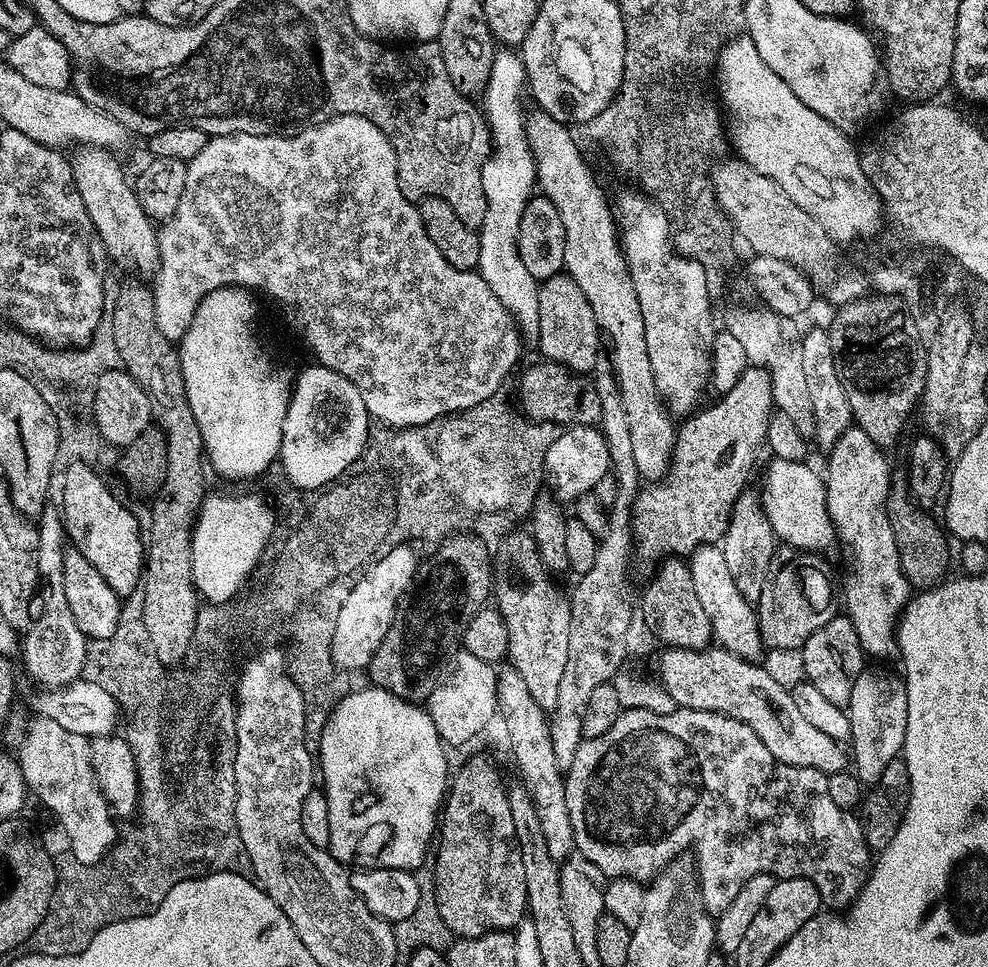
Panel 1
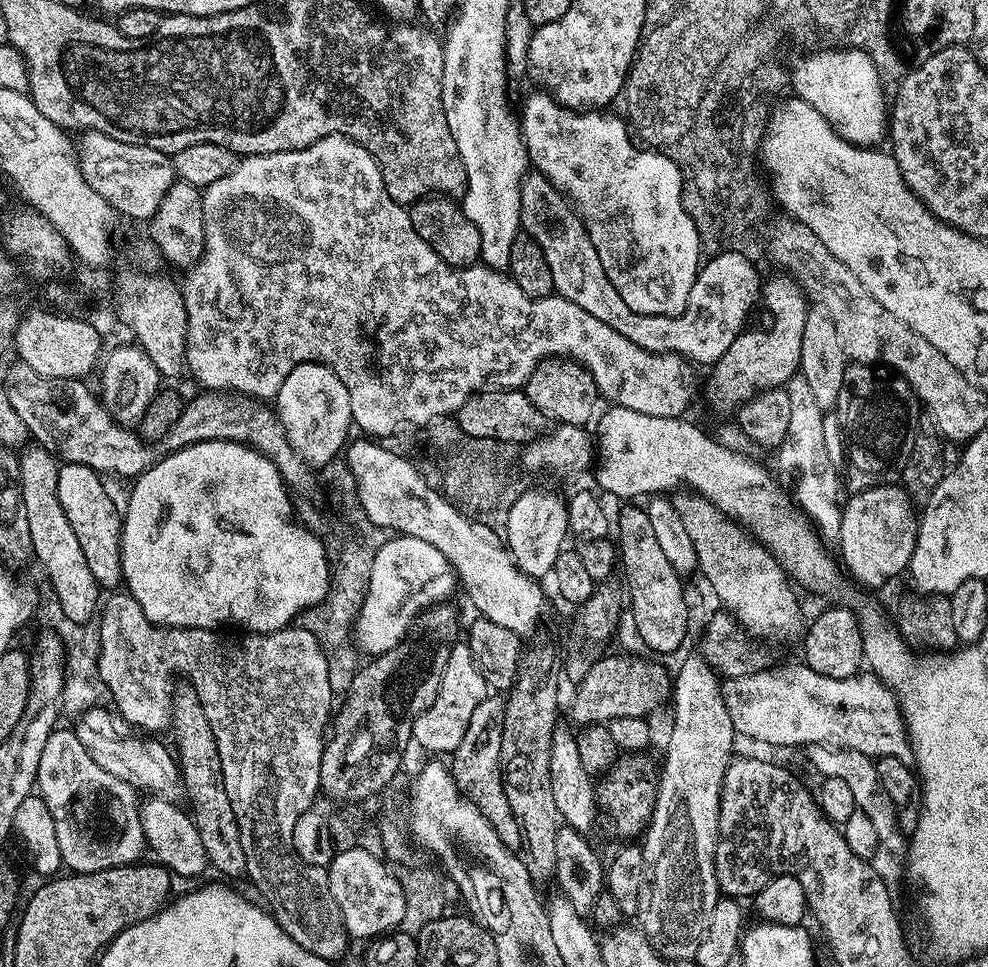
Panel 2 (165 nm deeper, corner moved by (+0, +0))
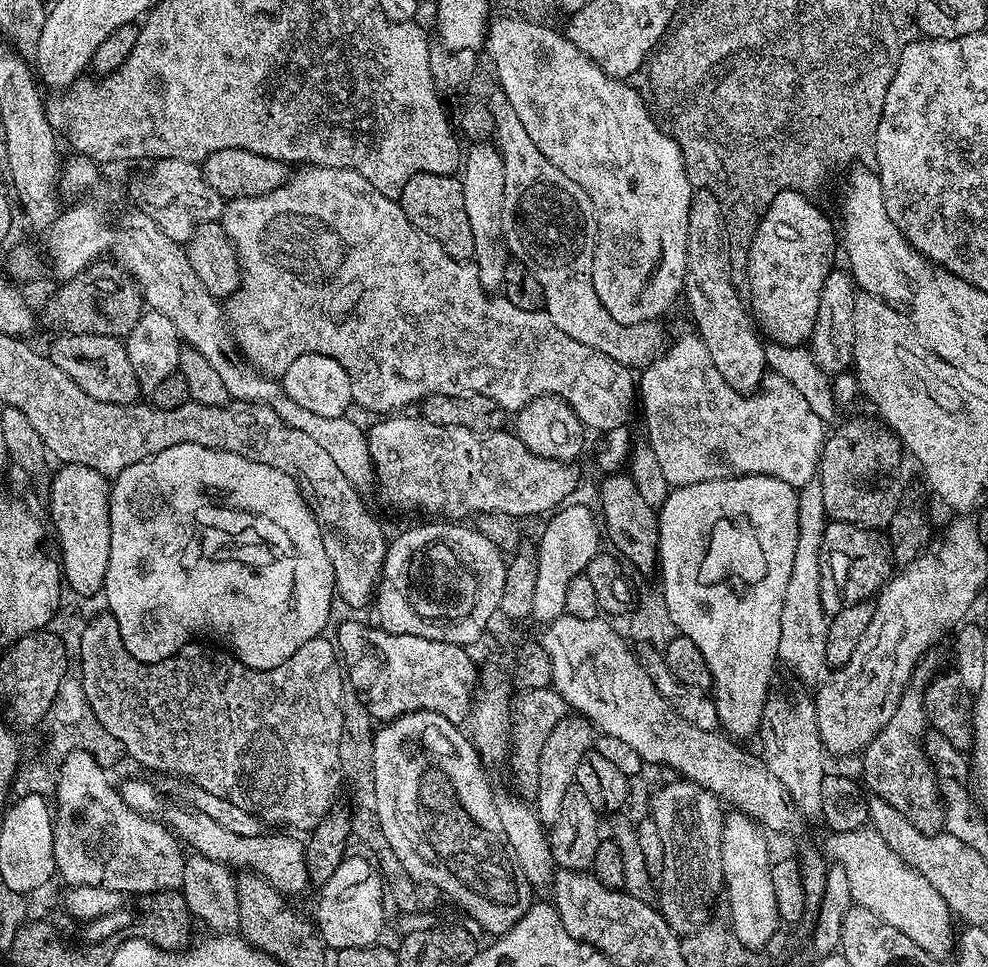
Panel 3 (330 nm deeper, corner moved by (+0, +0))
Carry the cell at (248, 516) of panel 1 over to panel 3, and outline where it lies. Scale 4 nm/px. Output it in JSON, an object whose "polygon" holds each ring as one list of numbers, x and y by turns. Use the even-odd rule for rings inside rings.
{"polygon":[[195,444,170,446,170,450,162,450,162,454,142,462,134,462,134,466,126,466,126,470,122,470,122,474,118,474,111,481,110,566,106,566,106,582,102,593,107,611,111,612,114,622,118,622,118,630,122,634,126,650,131,656,138,658,138,662,157,664,188,644,204,641,219,642,247,668,259,672,274,670,274,666,282,666,282,662,286,662,286,658,290,658,294,650,306,646,306,642,317,639,332,616,336,583,330,558,326,558,326,546,322,546,318,522,302,498,294,478,290,478,290,474,282,474,282,470,274,470,274,466,262,466,262,462,250,462,242,458,242,454,230,454,217,448,207,449,203,453,204,464,212,468,208,472,209,486,217,488,228,504,212,504,210,497,196,496,196,455,198,449]]}

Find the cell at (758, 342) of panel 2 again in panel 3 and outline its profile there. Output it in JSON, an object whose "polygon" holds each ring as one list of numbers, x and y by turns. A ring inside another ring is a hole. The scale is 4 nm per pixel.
{"polygon":[[789,190,775,196,768,207,764,209,764,217,760,219,760,225,756,228,756,232,752,235,752,244,748,247,748,258,746,261,746,269,748,268,748,292,752,295,752,304,750,300,750,312,754,317,755,323,758,325,759,331,773,344,794,344,804,346,811,341,812,331,814,330,814,322,818,318,818,298,822,298,822,282,826,282,826,278,834,271,832,259,836,256,836,248,838,252,838,232,828,221,828,216,820,208,815,208,810,201,807,200,805,193,800,190]]}

